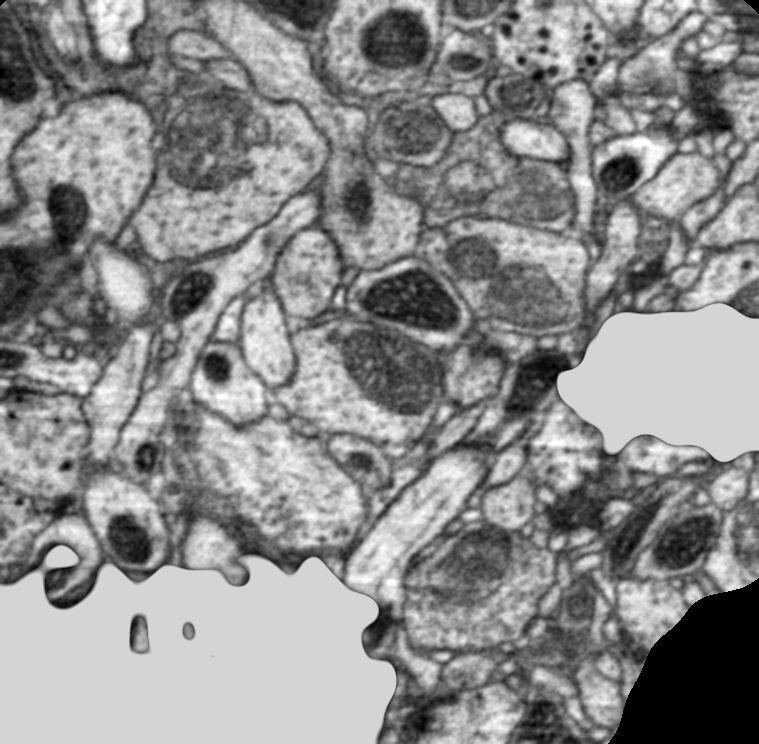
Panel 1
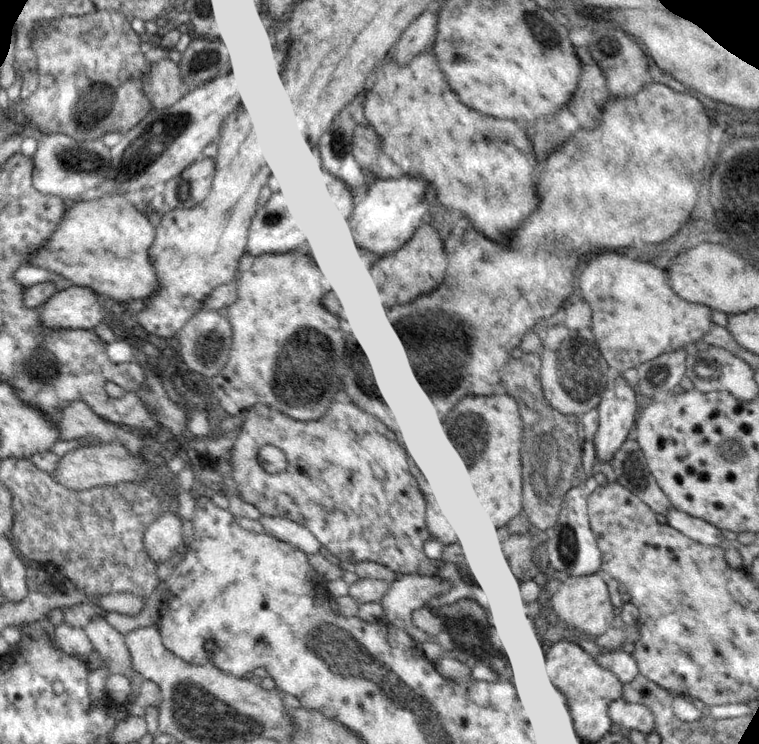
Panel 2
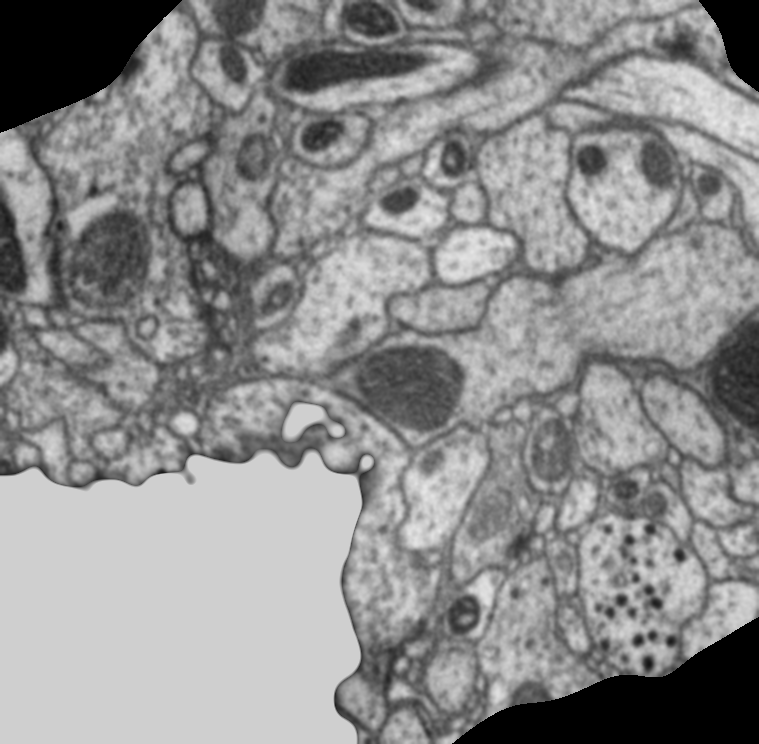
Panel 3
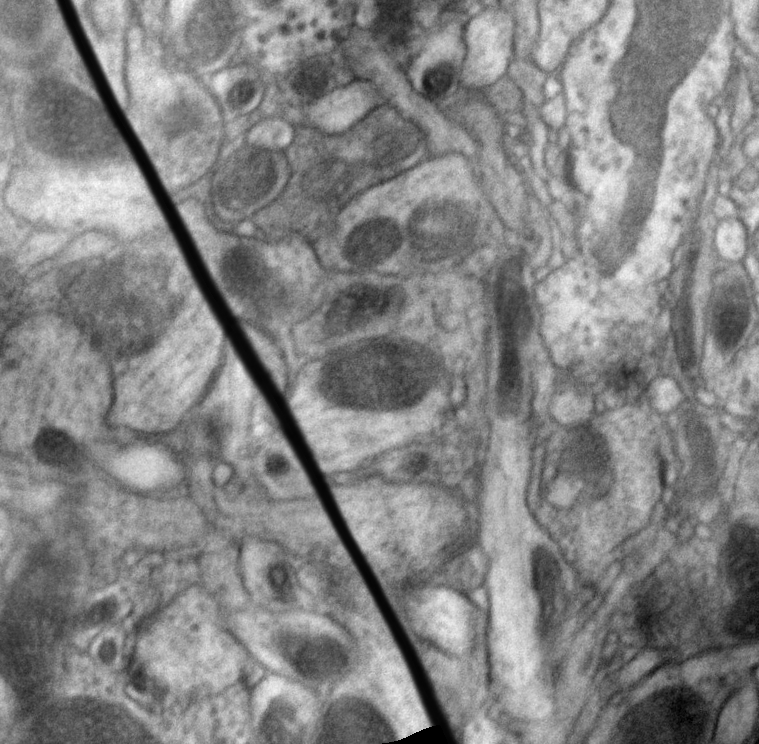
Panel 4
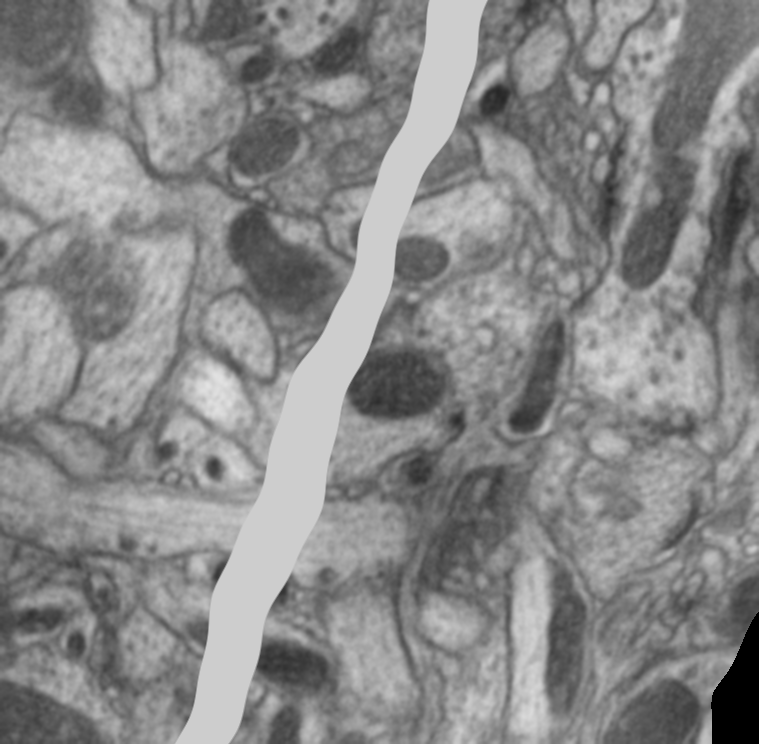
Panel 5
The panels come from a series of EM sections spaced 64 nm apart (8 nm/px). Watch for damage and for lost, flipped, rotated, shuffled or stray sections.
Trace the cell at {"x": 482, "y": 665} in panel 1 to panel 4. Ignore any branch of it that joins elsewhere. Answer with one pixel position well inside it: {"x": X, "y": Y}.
{"x": 540, "y": 739}

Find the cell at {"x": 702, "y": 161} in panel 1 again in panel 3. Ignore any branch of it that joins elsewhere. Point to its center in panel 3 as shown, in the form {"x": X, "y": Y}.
{"x": 449, "y": 676}

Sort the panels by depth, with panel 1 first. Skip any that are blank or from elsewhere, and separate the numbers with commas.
1, 4, 5, 2, 3

